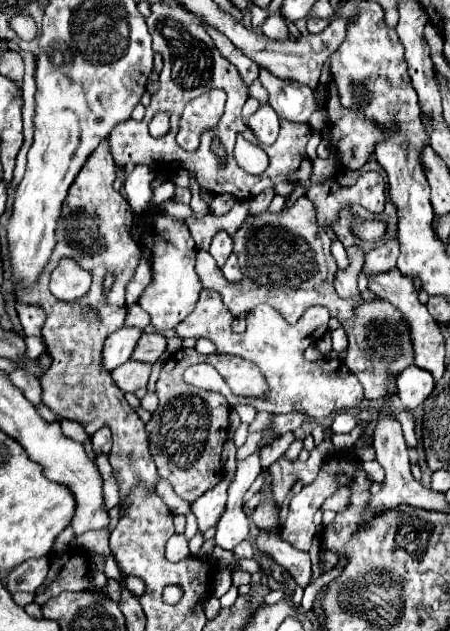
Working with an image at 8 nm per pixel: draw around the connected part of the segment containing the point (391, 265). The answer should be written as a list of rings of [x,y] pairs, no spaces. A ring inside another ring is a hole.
[[[391,239],[383,247],[377,247],[369,255],[365,255],[365,273],[359,275],[359,289],[361,291],[367,291],[367,279],[369,279],[371,273],[395,269],[397,255],[399,255],[397,239]]]

